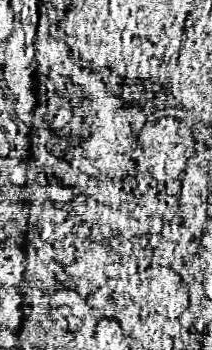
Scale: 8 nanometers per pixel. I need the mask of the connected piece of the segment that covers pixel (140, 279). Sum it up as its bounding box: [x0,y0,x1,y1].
[87,266,189,332]

